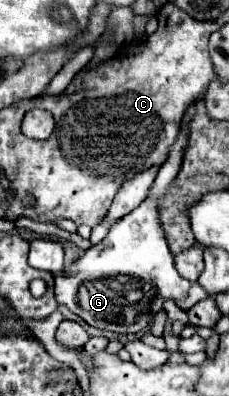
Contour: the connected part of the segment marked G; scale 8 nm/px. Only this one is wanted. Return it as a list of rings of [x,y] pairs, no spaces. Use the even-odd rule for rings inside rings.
[[[182,135],[170,153],[170,159],[160,167],[144,203],[114,223],[108,237],[90,247],[68,271],[56,275],[56,301],[80,315],[88,325],[120,335],[136,335],[150,325],[150,319],[168,299],[174,303],[184,303],[188,299],[192,283],[178,275],[160,221],[160,199],[178,175],[180,163]]]

